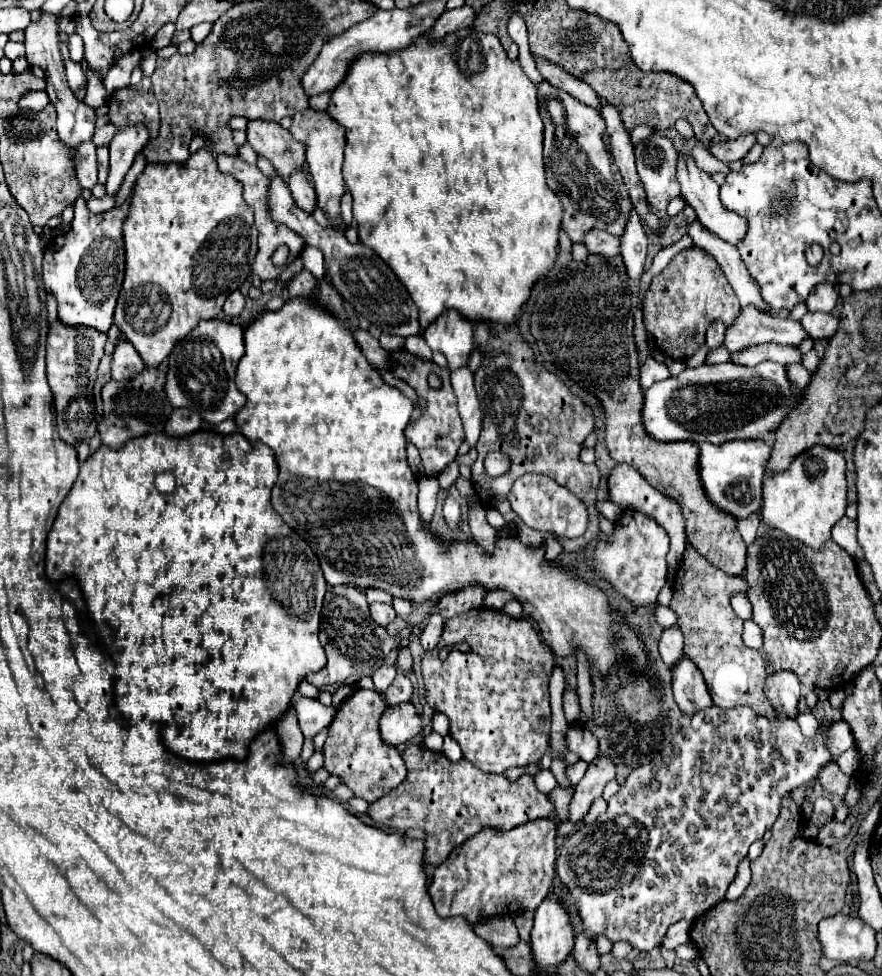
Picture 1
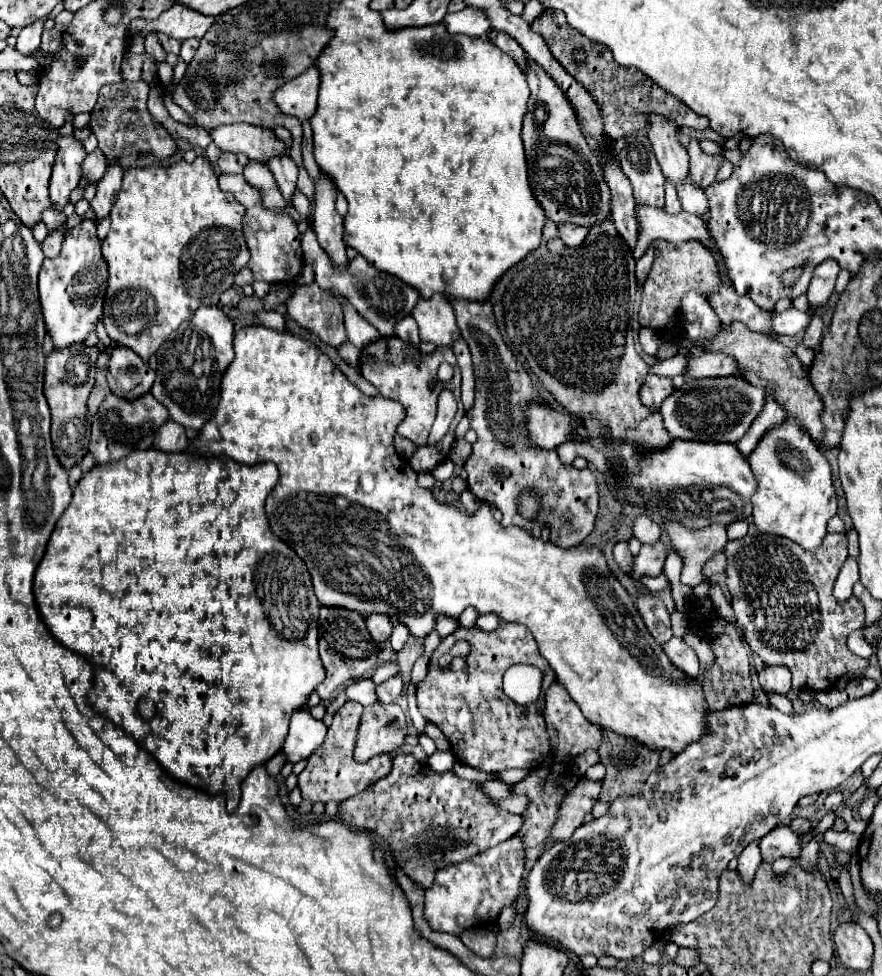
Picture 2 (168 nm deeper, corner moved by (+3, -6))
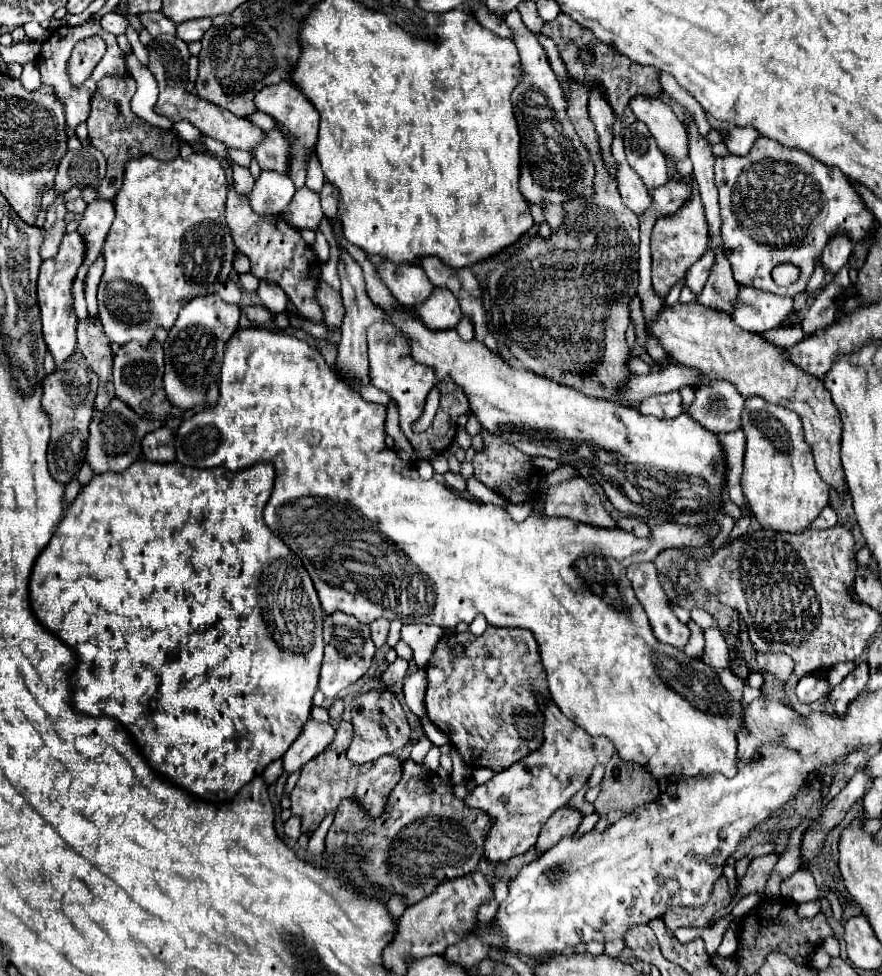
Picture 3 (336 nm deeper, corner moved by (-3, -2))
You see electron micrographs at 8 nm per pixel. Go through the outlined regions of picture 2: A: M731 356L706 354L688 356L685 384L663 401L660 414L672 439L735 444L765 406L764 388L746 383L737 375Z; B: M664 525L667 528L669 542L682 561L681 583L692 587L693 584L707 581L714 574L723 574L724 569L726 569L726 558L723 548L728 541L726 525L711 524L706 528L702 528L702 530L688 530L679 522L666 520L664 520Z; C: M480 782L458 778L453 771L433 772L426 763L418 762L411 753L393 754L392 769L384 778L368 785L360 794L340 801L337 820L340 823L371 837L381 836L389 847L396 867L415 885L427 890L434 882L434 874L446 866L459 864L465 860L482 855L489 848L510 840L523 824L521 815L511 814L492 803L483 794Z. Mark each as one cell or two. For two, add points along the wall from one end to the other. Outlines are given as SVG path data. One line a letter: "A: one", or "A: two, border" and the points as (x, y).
A: two, border (736, 374), (719, 377), (687, 378)
B: two, border (722, 551), (715, 553), (703, 565), (702, 574), (707, 579)
C: one

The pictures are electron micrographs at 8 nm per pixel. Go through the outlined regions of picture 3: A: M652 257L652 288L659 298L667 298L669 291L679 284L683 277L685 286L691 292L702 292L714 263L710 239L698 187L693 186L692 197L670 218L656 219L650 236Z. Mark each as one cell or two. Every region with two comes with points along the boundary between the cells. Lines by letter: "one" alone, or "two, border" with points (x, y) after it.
A: two, border (710, 250), (686, 271), (686, 275)

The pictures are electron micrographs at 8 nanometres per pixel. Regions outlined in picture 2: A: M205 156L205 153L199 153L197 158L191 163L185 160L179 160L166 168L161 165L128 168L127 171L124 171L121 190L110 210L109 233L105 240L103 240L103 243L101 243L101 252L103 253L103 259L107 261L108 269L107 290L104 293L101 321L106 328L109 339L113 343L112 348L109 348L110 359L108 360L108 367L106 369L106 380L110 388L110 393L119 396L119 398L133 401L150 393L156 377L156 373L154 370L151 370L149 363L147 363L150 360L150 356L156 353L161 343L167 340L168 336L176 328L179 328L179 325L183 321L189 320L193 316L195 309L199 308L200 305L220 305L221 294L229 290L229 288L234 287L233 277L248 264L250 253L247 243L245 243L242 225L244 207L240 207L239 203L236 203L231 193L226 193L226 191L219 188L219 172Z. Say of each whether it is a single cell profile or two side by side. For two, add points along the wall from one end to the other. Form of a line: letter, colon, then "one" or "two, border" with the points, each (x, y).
A: two, border (113, 345), (120, 344), (130, 347), (146, 362)

